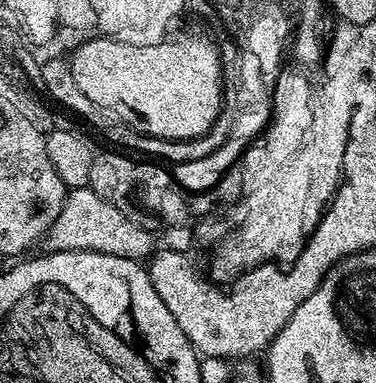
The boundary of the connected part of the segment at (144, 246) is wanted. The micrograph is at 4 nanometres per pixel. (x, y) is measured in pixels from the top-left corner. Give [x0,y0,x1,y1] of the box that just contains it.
[42,186,153,261]

